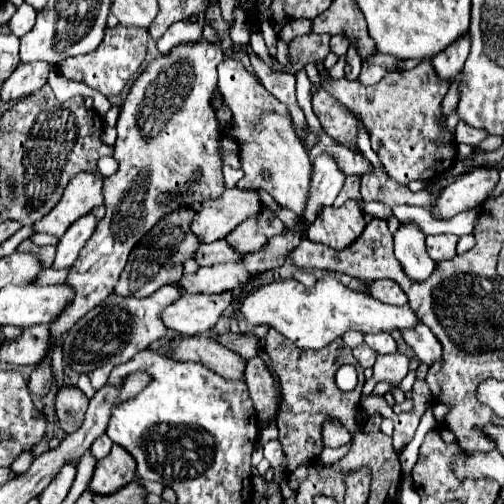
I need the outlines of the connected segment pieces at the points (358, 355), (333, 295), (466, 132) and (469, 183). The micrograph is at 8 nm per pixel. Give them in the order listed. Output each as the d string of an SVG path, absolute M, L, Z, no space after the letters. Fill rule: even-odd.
M364 344L364 346L360 346L360 348L354 348L354 350L352 350L352 354L354 354L354 358L356 358L364 368L372 368L372 366L374 366L376 352L374 352L374 350L370 350L366 344Z
M328 274L318 278L314 288L304 288L296 280L278 280L272 284L258 286L240 300L238 312L246 316L250 326L268 324L278 332L282 332L286 338L290 338L296 346L312 350L328 346L330 342L334 342L334 338L340 338L346 330L358 330L362 334L380 334L392 330L406 330L420 322L408 304L392 306L378 302L370 294L346 288L342 282L338 282Z
M458 122L456 126L456 142L464 142L464 144L470 144L470 146L478 146L488 134L484 130L478 130L478 128L472 128L464 122Z
M482 166L466 172L442 190L432 208L432 214L436 218L452 218L460 212L482 206L482 202L494 192L498 180L500 176L494 166Z

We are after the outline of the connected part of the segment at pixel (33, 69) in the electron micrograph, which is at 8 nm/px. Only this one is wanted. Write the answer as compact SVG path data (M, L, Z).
M20 62L12 76L2 84L2 100L16 100L38 92L50 74L48 62Z

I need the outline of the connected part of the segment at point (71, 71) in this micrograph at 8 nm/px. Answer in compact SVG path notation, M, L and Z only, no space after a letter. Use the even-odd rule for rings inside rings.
M118 24L116 28L106 30L104 40L96 52L62 60L58 64L58 72L64 74L68 80L84 82L86 86L102 92L108 98L118 96L142 66L146 58L146 42L148 42L148 32L144 28L128 28Z

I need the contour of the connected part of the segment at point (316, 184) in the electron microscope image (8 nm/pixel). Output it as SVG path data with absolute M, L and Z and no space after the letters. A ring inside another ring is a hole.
M324 152L314 160L314 178L312 178L304 224L312 222L316 218L316 212L320 212L324 206L330 206L334 202L338 190L342 190L344 180L346 174L340 170L338 160L334 156Z

